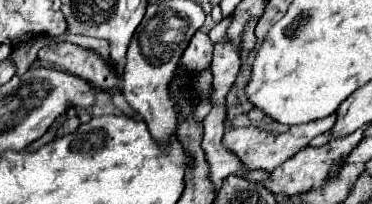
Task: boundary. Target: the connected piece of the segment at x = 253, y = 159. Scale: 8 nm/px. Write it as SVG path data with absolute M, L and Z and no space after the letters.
M336 114L332 116L326 116L326 118L320 118L320 120L314 120L314 122L308 122L308 124L300 124L300 126L292 126L286 134L266 134L264 130L260 128L234 128L234 130L228 130L222 138L222 144L226 146L226 150L234 152L238 156L238 160L242 162L244 170L240 172L240 176L246 176L246 172L252 172L252 170L266 170L266 172L272 172L278 164L286 162L290 156L294 156L298 150L302 150L304 146L308 146L308 142L330 130L334 126L334 120L336 120Z

